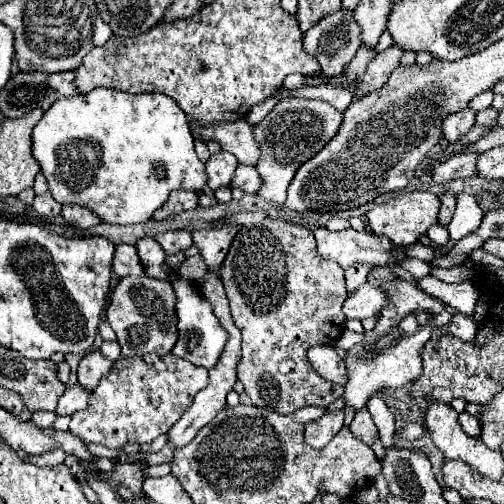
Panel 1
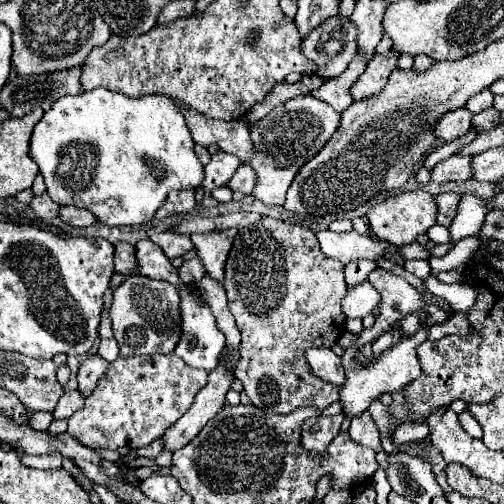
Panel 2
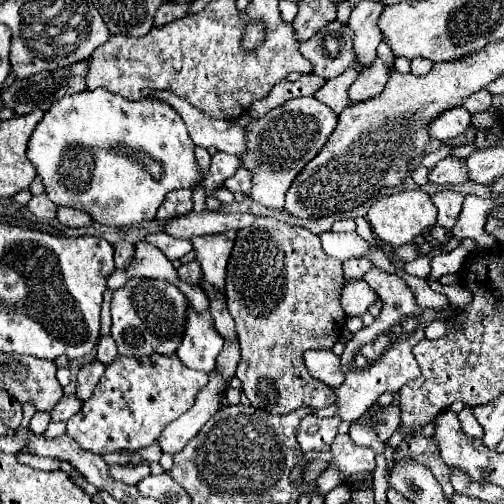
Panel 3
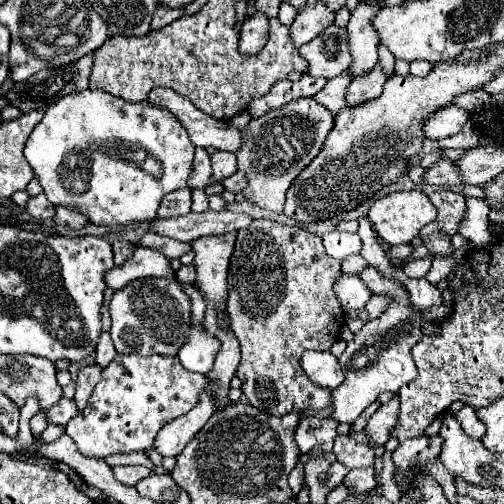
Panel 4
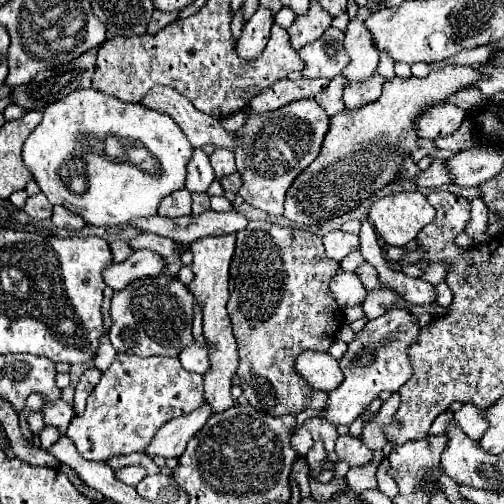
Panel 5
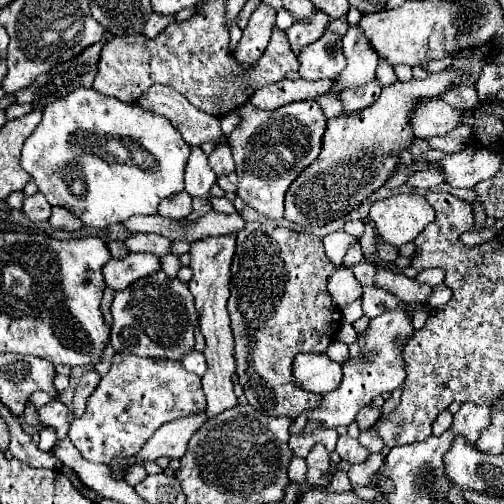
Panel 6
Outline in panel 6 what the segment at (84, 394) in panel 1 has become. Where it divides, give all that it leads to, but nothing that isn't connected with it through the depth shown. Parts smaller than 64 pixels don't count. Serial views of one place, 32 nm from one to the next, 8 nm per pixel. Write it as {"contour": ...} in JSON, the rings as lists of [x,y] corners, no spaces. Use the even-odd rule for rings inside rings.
{"contour":[[[52,400],[52,402],[48,402],[46,406],[42,406],[42,408],[38,410],[38,414],[40,414],[40,422],[42,422],[44,426],[54,426],[57,434],[56,443],[68,434],[70,410],[66,408],[64,402]]]}

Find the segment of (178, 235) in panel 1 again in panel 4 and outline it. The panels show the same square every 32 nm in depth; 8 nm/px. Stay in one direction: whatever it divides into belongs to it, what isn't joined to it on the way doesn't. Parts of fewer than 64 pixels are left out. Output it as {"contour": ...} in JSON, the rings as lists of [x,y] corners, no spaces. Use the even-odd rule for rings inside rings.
{"contour":[[[148,232],[142,236],[142,240],[138,244],[144,244],[144,246],[150,246],[150,248],[156,248],[158,252],[162,252],[166,258],[174,260],[174,258],[180,258],[182,254],[190,252],[190,244],[188,242],[180,242],[180,240],[172,240],[168,236],[160,236],[160,234],[154,234],[154,232]]]}

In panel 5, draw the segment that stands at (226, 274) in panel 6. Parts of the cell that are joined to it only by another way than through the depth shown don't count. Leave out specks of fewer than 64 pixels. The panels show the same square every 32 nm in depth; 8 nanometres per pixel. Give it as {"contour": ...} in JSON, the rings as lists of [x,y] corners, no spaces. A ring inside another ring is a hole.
{"contour":[[[226,234],[226,236],[200,238],[190,244],[190,252],[194,254],[194,262],[192,262],[194,280],[190,284],[190,290],[194,292],[196,300],[204,306],[204,336],[212,340],[212,344],[216,344],[216,348],[212,350],[212,368],[204,374],[204,396],[210,402],[212,412],[224,412],[234,404],[234,398],[230,396],[230,388],[232,388],[230,380],[238,368],[238,346],[226,312],[228,266],[234,254],[234,242],[236,242],[236,234]]]}

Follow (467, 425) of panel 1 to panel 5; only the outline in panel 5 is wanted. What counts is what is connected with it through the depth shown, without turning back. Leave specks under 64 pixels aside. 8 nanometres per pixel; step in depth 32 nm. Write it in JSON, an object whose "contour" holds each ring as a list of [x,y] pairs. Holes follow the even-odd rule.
{"contour":[[[464,404],[458,412],[454,412],[454,420],[472,440],[480,440],[488,428],[488,422],[484,420],[482,410],[472,404]]]}

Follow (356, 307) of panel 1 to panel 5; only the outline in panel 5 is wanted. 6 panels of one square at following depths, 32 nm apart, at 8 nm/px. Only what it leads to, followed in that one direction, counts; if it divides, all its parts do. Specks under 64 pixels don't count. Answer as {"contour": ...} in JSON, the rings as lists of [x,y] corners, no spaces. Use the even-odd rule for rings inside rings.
{"contour":[[[340,270],[334,278],[332,278],[332,294],[336,296],[336,302],[340,304],[342,310],[352,308],[352,306],[362,306],[366,300],[366,288],[360,282],[360,278],[352,272],[344,272]]]}

